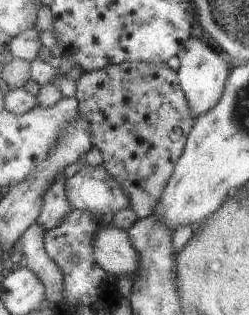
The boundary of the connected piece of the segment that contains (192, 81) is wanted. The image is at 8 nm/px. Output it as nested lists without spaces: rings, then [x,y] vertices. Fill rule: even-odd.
[[[198,32],[184,46],[179,54],[179,60],[181,61],[178,70],[181,85],[191,102],[196,117],[210,113],[223,100],[224,90],[227,90],[228,78],[231,78],[233,68],[230,68],[230,64],[224,60],[220,50]]]

